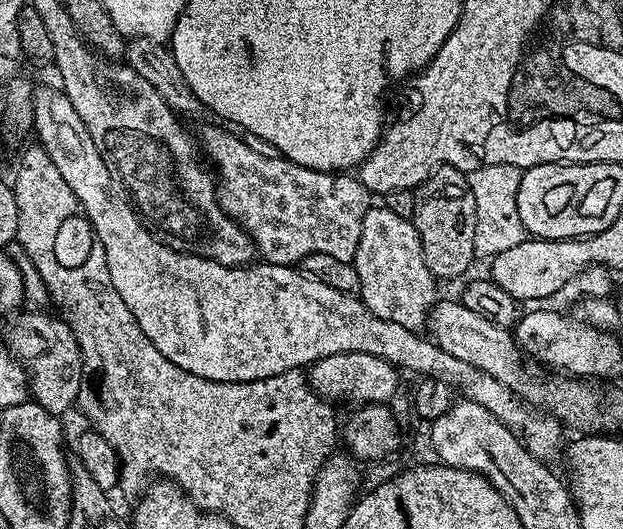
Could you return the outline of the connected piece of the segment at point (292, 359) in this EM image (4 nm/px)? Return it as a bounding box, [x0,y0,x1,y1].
[34,87,566,464]

